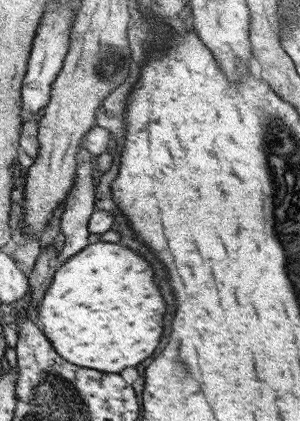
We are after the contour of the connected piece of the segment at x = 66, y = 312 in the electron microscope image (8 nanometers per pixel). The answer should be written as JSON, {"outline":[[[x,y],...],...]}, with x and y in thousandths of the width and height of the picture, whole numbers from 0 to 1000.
{"outline":[[[340,570],[300,577],[193,629],[127,734],[123,770],[140,770],[137,786],[213,855],[360,888],[400,888],[420,869],[467,865],[527,827],[540,798],[540,751],[553,741],[547,708],[513,675],[513,637],[487,627],[473,608],[393,580]]]}

